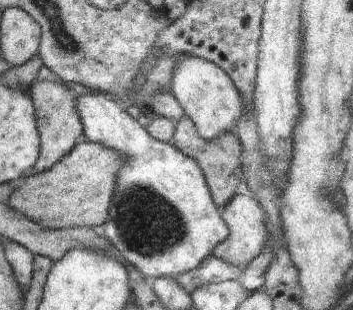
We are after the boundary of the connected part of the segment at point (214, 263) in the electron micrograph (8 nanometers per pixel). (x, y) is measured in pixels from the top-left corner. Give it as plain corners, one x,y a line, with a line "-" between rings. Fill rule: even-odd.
213,254
206,257
196,269
189,273
178,275
176,279
189,294
198,285
217,283
220,281
238,281
243,274
244,267
239,267

